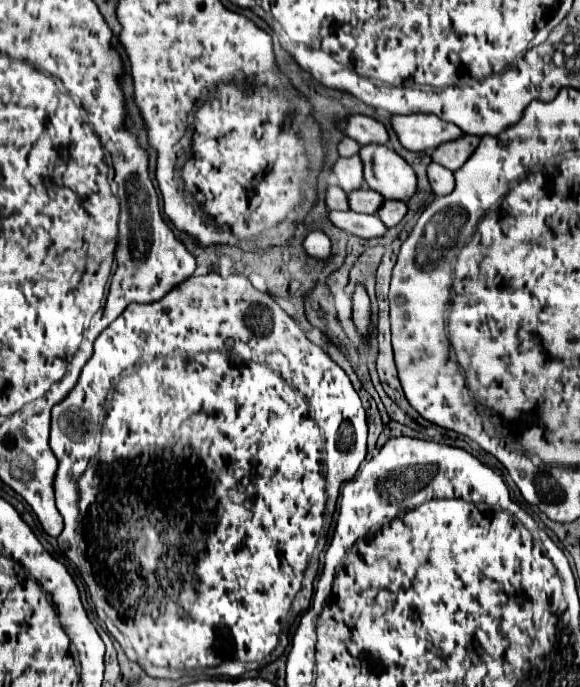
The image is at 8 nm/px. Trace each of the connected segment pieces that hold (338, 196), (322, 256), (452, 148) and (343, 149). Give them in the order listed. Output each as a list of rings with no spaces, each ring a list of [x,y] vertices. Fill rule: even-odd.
[[[331,186],[329,190],[327,190],[327,206],[331,208],[331,210],[349,210],[349,200],[347,200],[347,196],[349,194],[345,194],[345,190],[343,188],[339,188],[339,186]]]
[[[309,232],[303,242],[301,242],[303,250],[311,256],[311,258],[319,258],[319,260],[327,260],[331,254],[331,240],[327,238],[327,234],[323,232]]]
[[[463,136],[461,140],[445,142],[445,144],[437,146],[437,150],[431,152],[431,158],[433,158],[433,162],[455,172],[469,160],[469,156],[475,152],[479,140],[481,140],[479,136]]]
[[[343,138],[337,148],[339,148],[341,156],[353,156],[353,154],[357,154],[361,150],[361,144],[355,142],[353,138]]]

